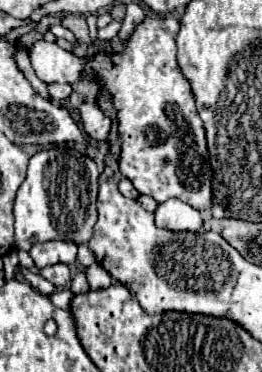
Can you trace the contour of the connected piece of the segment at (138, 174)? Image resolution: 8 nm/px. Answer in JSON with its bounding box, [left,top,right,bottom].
[29,17,211,211]

